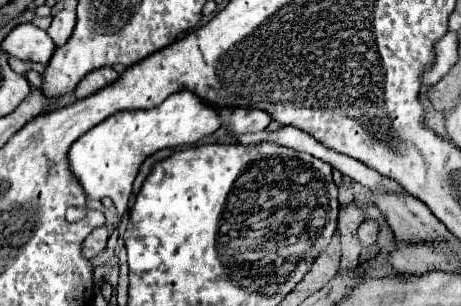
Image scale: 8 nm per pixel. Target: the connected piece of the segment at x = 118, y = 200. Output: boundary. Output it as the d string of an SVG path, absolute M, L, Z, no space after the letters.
M176 92L168 96L160 106L150 110L126 110L112 114L92 130L84 134L84 138L78 138L70 152L68 162L72 174L80 180L84 186L86 196L90 198L112 198L114 206L120 218L112 234L110 235L105 251L111 260L115 255L118 241L118 232L121 221L126 213L126 204L132 192L134 178L142 166L142 162L152 156L158 150L164 148L176 148L176 146L188 146L196 144L200 138L214 134L222 126L222 118L216 108L196 98L192 92Z

